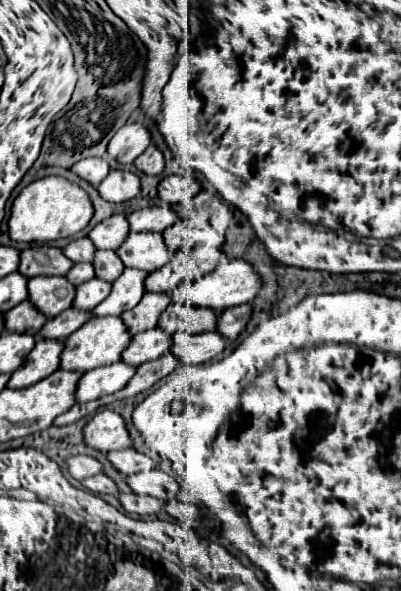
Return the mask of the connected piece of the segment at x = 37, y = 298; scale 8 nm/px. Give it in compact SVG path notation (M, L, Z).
M34 277L28 281L32 305L48 317L56 317L74 303L74 285L62 277Z

